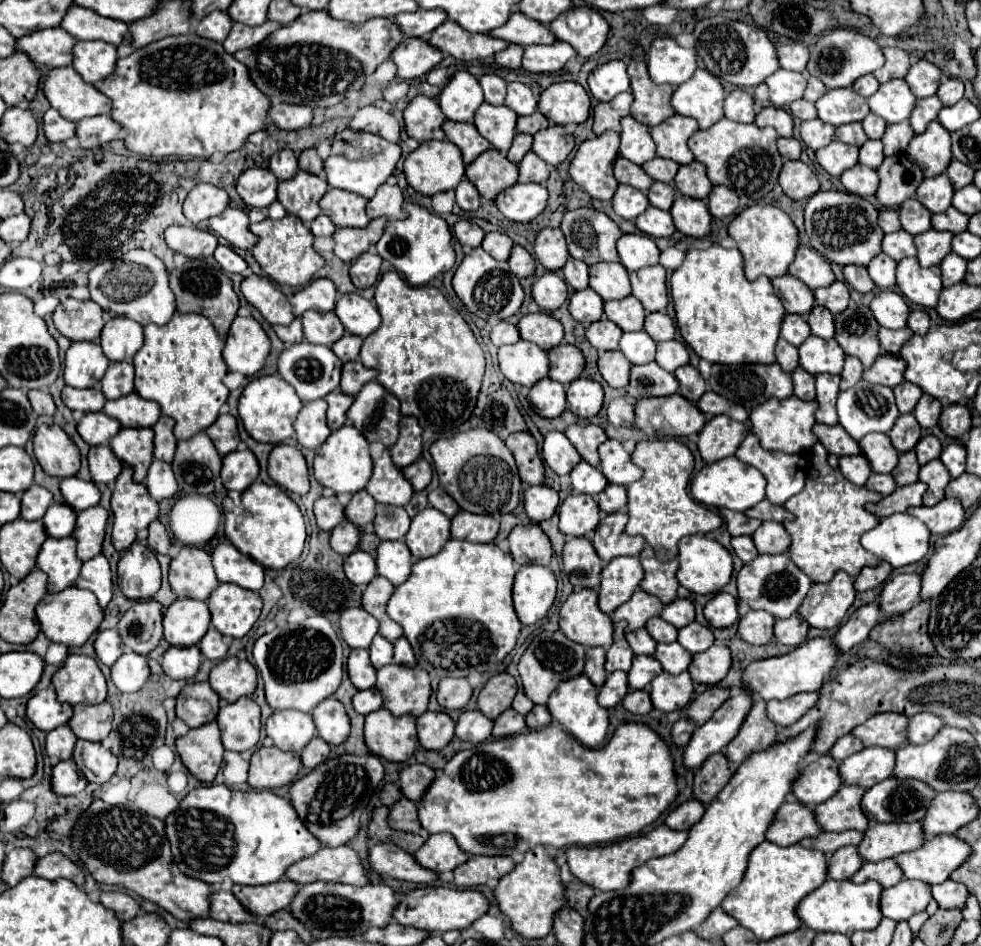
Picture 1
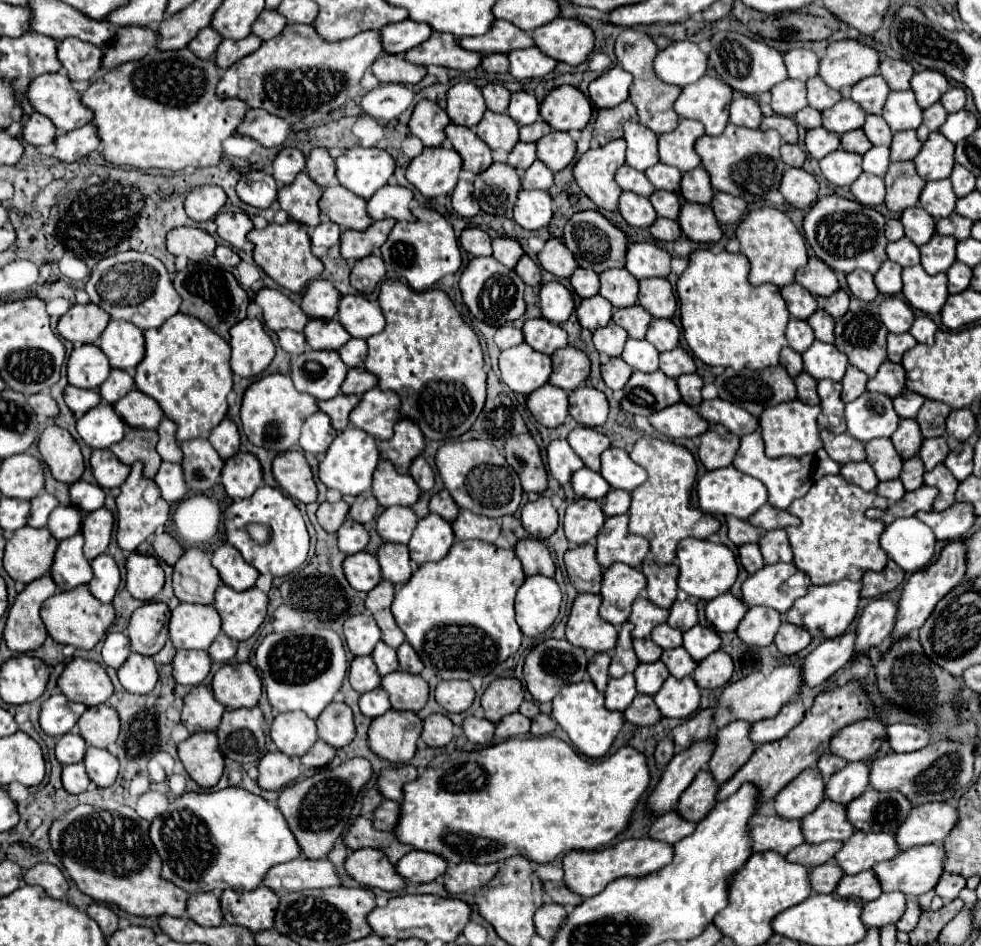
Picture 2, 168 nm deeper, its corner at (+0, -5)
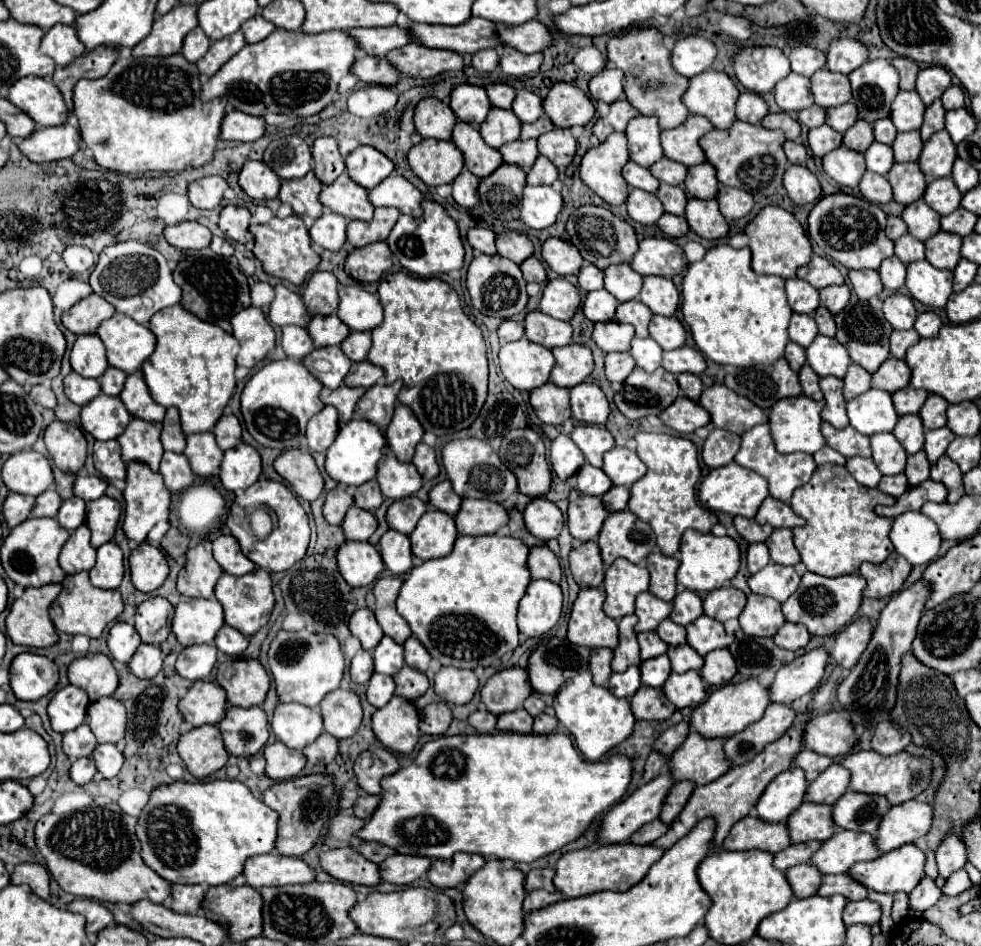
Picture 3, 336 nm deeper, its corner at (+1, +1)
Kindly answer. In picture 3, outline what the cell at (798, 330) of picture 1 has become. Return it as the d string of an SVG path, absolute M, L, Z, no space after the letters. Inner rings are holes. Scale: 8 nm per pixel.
M792 313L790 319L790 339L794 343L798 343L800 347L808 347L814 337L818 335L818 327L812 315L800 315L800 313Z

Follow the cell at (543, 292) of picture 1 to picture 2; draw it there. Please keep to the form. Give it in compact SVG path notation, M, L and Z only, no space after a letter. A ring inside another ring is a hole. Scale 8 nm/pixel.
M551 281L545 283L539 291L539 307L545 319L549 319L551 323L563 323L563 319L571 315L575 303L571 291L565 285L561 285L559 281Z

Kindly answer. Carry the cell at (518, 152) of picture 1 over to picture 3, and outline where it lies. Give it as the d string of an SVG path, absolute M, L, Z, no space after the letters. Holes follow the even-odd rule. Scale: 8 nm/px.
M536 139L532 141L512 141L512 143L506 143L500 147L500 153L504 157L506 163L512 163L512 165L520 165L522 169L530 169L538 157L538 149L536 149Z

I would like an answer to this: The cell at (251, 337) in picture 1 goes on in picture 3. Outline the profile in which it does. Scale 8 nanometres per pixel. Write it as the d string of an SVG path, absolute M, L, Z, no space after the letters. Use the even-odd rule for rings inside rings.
M258 307L242 309L232 317L232 329L234 337L240 341L240 353L236 359L240 367L256 367L276 345L276 333Z

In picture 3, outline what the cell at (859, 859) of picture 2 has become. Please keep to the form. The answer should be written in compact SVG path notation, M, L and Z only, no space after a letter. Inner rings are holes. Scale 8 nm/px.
M840 829L820 845L810 859L810 865L820 873L846 873L854 863L872 861L876 857L880 857L880 853L872 835Z

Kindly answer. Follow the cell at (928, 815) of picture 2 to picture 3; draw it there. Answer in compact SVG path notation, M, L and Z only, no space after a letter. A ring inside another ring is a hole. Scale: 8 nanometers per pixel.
M904 801L902 805L894 805L888 809L888 813L882 817L880 825L878 825L878 831L874 835L874 843L876 843L876 849L880 853L888 853L896 847L902 847L906 843L914 843L924 850L927 847L926 833L932 825L932 807L928 803L920 803L920 801Z

